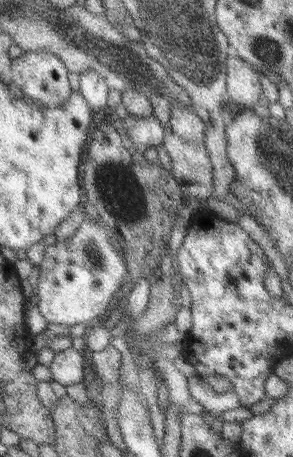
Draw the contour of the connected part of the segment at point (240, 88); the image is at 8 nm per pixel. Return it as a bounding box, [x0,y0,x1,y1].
[225,57,262,111]

